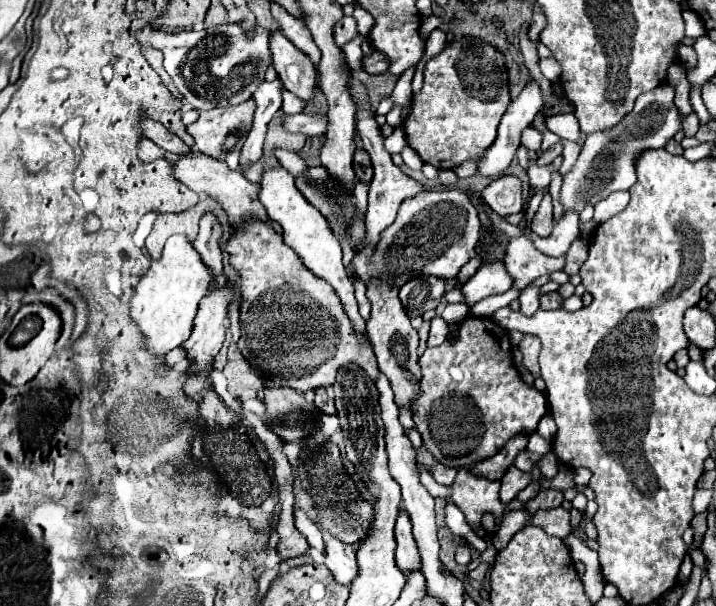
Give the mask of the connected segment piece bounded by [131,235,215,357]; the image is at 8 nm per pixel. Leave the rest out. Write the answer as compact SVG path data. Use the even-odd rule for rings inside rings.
M173 235L167 239L163 257L151 263L147 275L143 275L135 287L135 295L131 299L131 319L147 337L147 349L151 355L165 357L173 347L187 341L197 305L213 281L215 275L203 263L201 255L195 251L195 245L187 237Z

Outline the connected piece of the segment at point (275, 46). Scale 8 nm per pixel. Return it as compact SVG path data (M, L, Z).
M281 31L271 33L271 53L273 67L283 87L303 101L313 101L319 81L319 73L313 61L303 51L295 49L295 45L287 41Z

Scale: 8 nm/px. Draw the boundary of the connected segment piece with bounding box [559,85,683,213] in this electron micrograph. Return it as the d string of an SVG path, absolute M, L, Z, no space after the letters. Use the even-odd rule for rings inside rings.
M659 85L643 93L635 101L633 111L625 115L623 121L615 125L615 129L587 135L577 163L569 173L563 175L563 187L559 193L563 213L581 213L587 205L597 205L603 197L609 197L609 193L627 191L635 185L635 161L639 159L639 153L643 153L643 149L665 147L667 141L671 141L673 135L681 131L683 115L679 109L675 109L673 95L675 93L671 93L669 85Z

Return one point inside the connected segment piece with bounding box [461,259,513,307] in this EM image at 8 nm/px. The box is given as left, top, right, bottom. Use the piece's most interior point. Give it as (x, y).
(492, 278)

